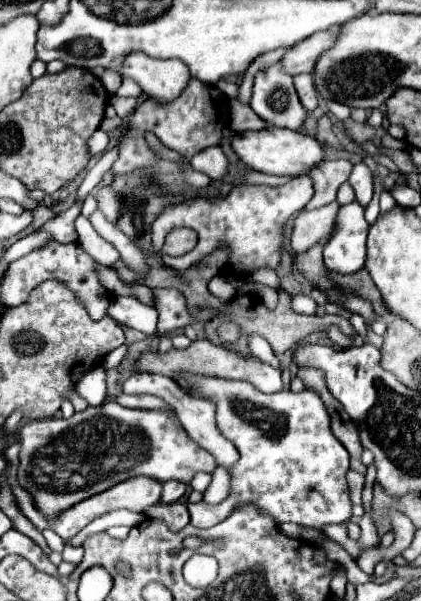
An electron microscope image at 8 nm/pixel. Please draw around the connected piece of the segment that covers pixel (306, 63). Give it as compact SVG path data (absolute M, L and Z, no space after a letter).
M337 27L327 29L327 33L315 33L315 37L307 37L307 41L301 41L299 45L293 45L287 49L287 53L281 57L283 71L287 75L299 75L299 73L313 73L313 65L323 53L323 49L329 49L335 41Z

